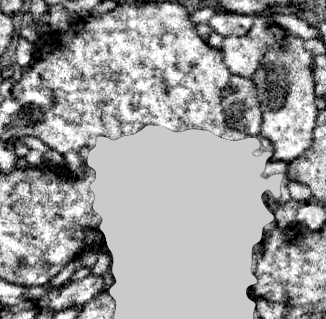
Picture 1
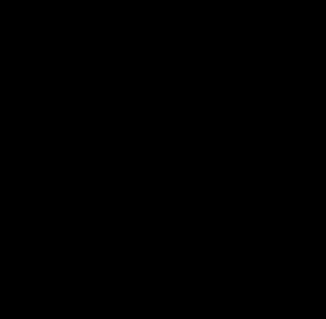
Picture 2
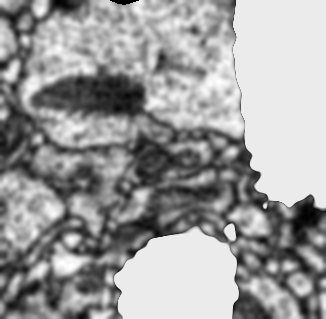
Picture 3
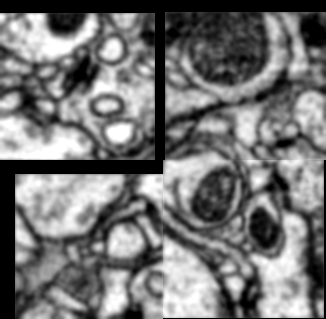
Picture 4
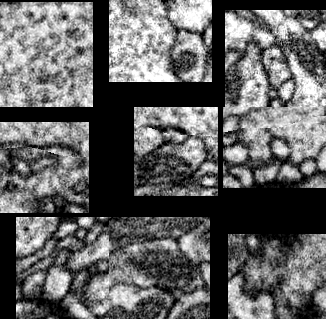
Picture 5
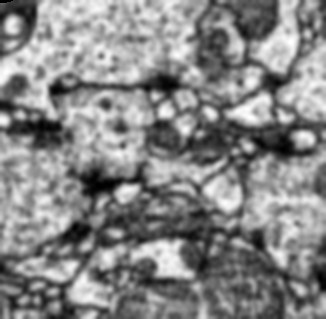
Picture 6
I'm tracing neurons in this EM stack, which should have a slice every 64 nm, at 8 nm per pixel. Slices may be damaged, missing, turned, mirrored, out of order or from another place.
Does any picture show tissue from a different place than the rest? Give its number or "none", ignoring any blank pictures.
4

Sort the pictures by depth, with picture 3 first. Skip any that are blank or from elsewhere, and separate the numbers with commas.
3, 5, 1, 6

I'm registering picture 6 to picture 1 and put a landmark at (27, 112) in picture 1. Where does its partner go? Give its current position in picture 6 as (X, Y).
(15, 83)

